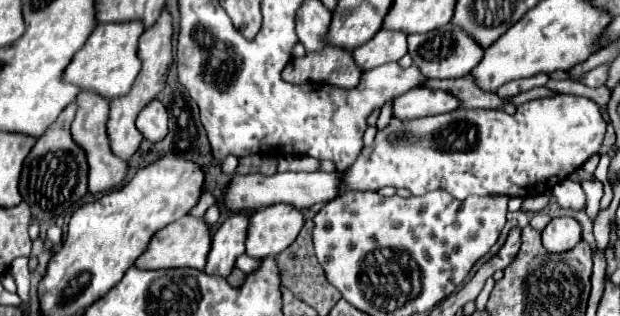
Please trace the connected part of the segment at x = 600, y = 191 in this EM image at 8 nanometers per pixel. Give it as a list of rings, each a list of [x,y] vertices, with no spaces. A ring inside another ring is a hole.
[[[590,179],[582,183],[582,189],[586,193],[586,215],[592,219],[592,223],[598,219],[600,213],[600,199],[604,195],[604,183],[598,179]]]

